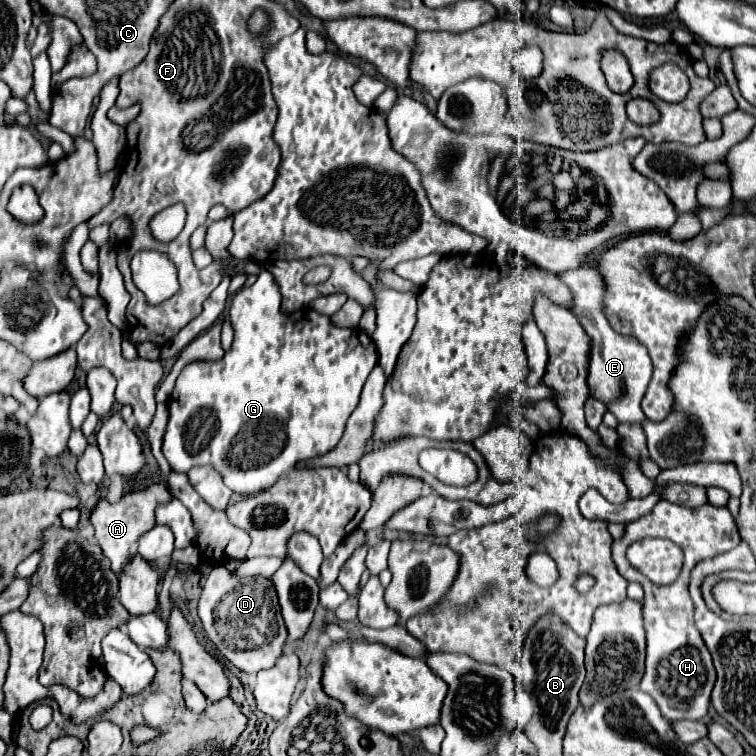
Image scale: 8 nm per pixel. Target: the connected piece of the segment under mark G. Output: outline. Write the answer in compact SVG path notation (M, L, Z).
M261 272L257 282L253 286L241 288L233 300L231 300L231 310L229 310L229 322L235 330L235 338L233 338L233 346L229 352L225 352L225 356L217 362L217 364L207 364L207 362L193 362L187 364L181 372L181 376L177 378L173 396L169 400L169 424L167 424L167 432L163 438L163 454L167 458L167 462L171 464L171 470L175 472L187 472L193 466L213 466L227 488L231 488L237 494L255 494L261 492L269 486L273 486L277 482L277 478L285 472L289 472L297 462L301 460L309 460L313 456L323 456L327 454L337 440L341 438L341 432L345 430L345 422L351 416L351 412L355 410L355 406L359 404L359 396L363 390L363 384L367 380L367 376L371 374L371 370L377 366L377 348L373 344L373 340L361 330L361 328L339 328L331 322L331 318L317 314L311 308L299 310L295 314L281 314L279 310L281 304L281 294L279 288L273 280L273 276L269 272Z

